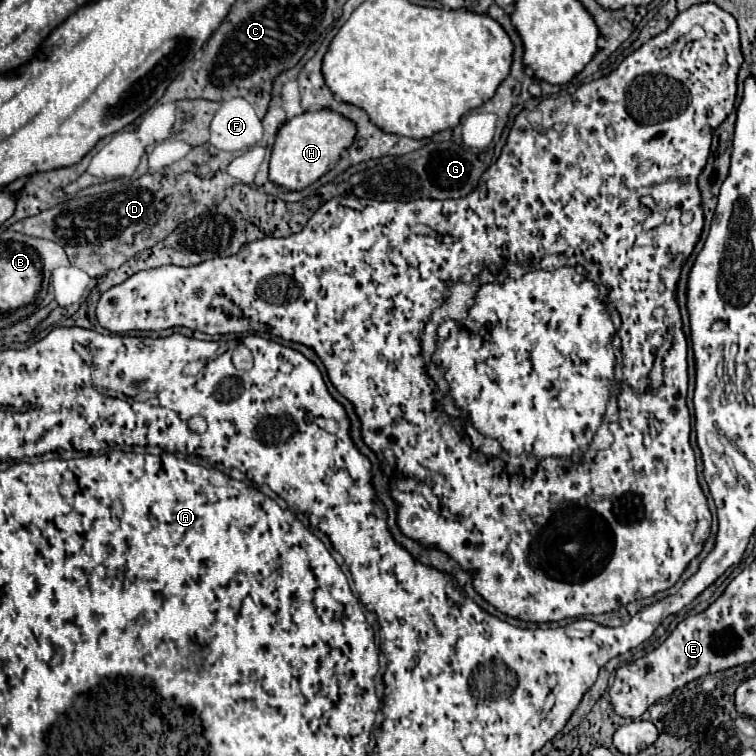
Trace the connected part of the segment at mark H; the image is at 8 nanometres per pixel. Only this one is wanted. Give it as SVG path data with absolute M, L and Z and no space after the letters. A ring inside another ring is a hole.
M331 109L307 111L303 115L289 119L277 133L271 153L269 179L291 191L305 189L307 185L315 183L321 175L325 175L337 165L339 155L351 147L355 135L357 135L357 125Z

